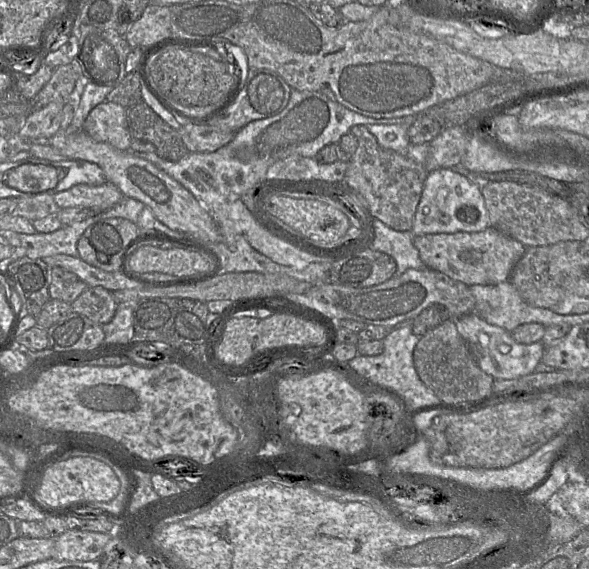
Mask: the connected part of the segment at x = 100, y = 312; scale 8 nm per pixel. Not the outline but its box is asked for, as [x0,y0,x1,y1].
[71,286,117,325]

